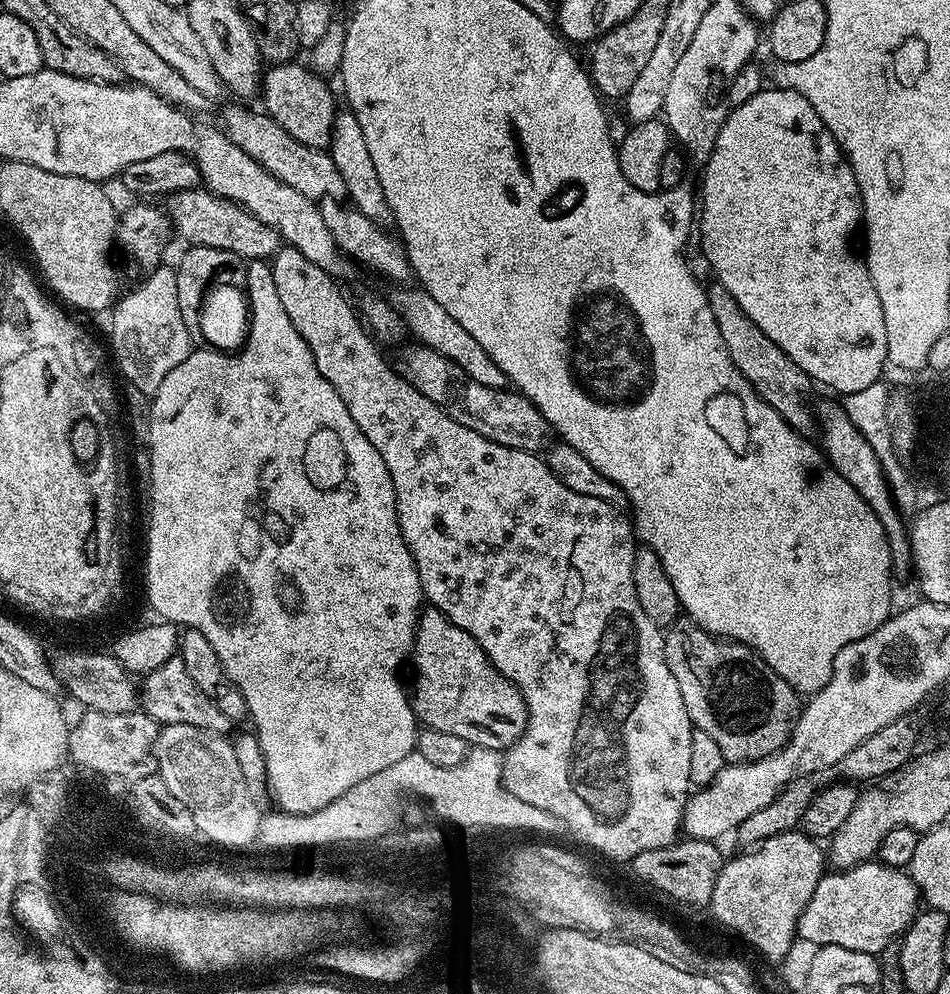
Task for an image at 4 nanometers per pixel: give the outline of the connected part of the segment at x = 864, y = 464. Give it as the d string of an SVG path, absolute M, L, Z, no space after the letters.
M824 400L820 405L817 403L814 408L814 416L818 421L818 432L820 428L820 436L824 439L822 451L827 463L835 468L838 474L842 474L842 478L846 478L846 482L850 482L850 486L854 486L854 490L864 493L865 502L876 512L876 517L880 519L886 530L895 567L897 569L909 567L912 564L910 532L906 527L905 517L897 508L895 500L892 499L892 489L884 477L884 471L878 462L878 454L874 454L870 442L866 442L866 438L860 433L858 426L854 426L854 422L850 422L843 403L836 401L835 404L832 400Z

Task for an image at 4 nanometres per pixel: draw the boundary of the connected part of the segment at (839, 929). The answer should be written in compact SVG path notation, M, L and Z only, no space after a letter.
M865 862L856 864L852 868L832 870L825 874L818 882L806 910L802 910L796 923L796 930L801 941L809 940L810 943L816 944L815 946L833 944L842 946L846 950L880 954L880 951L887 946L888 940L895 941L903 937L921 908L920 889L907 871L887 868L885 864L879 862Z

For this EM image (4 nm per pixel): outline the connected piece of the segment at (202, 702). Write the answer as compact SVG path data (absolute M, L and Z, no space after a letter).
M180 655L171 656L162 666L158 666L152 672L143 677L144 688L139 689L138 700L142 705L142 710L150 718L154 718L157 724L163 726L167 724L188 723L190 726L200 727L202 730L228 734L234 728L234 722L218 710L218 706L186 674L186 666L182 662Z

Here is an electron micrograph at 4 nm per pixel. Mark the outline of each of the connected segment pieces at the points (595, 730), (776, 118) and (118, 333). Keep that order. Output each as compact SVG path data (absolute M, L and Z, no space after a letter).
M281 246L275 256L271 257L270 263L274 286L278 286L278 298L290 322L294 322L294 330L302 334L306 346L310 346L310 354L314 354L314 362L322 378L326 378L326 382L338 390L338 398L346 402L350 418L358 422L362 434L366 434L370 446L382 454L382 462L386 462L386 470L390 470L402 538L416 563L423 599L430 602L431 607L446 614L454 626L466 630L466 634L475 638L478 646L482 646L487 654L488 661L520 691L524 699L528 725L518 742L514 742L503 753L502 778L506 790L510 790L514 798L522 798L522 802L530 802L530 806L538 806L538 810L554 814L554 818L558 818L561 825L565 829L569 828L586 847L601 852L608 860L631 862L646 850L658 850L675 844L682 832L684 806L688 802L692 784L690 742L694 729L690 714L686 714L686 702L682 702L682 690L678 690L678 682L674 682L674 674L670 674L670 666L666 666L664 632L657 624L650 622L650 618L646 618L638 602L638 594L634 594L634 554L638 541L634 535L633 521L610 502L602 502L602 498L574 494L570 486L566 486L552 473L547 459L537 453L498 446L498 442L482 438L482 434L454 422L454 418L434 406L426 394L414 390L414 386L410 386L410 382L406 382L389 361L388 364L384 361L383 354L371 340L373 337L369 329L362 323L361 317L360 320L356 317L351 302L340 293L341 285L330 274L326 274L322 266L314 266L306 254L291 246Z
M765 86L761 92L754 94L750 102L742 102L742 106L732 108L724 117L722 130L718 130L718 142L714 142L714 150L703 165L704 168L704 209L698 212L698 232L700 228L700 248L712 267L715 279L730 294L734 294L734 302L746 310L750 322L774 342L794 361L809 381L825 384L828 388L840 392L841 397L854 394L858 390L866 390L866 386L874 386L888 364L888 347L886 346L886 318L882 318L882 302L878 302L878 290L874 290L874 282L870 282L868 265L852 253L852 235L858 232L862 224L860 207L860 191L854 178L854 170L844 159L838 142L830 134L830 130L818 118L814 106L802 98L793 88Z
M166 264L154 268L144 284L134 294L123 295L115 305L112 316L112 350L118 358L118 366L123 376L142 394L151 396L156 393L162 379L170 370L174 370L193 351L192 330L185 324L181 307L178 303L176 271Z

